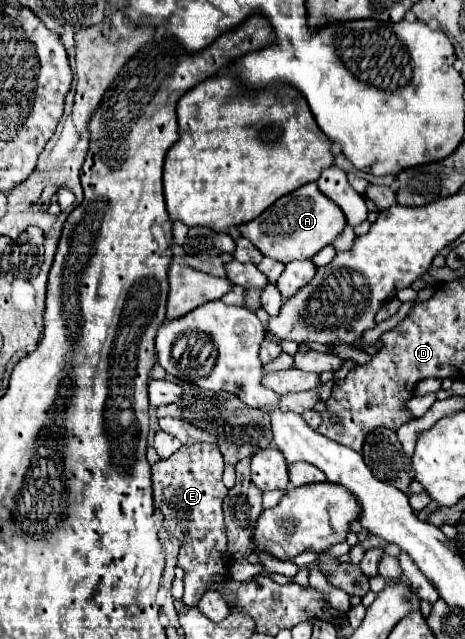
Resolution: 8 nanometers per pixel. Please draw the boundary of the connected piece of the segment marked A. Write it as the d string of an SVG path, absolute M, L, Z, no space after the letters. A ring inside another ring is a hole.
M309 183L277 199L267 211L263 211L253 221L239 225L239 231L265 257L277 259L287 265L297 259L311 259L319 249L331 245L345 225L347 223L345 215L341 215L341 209L329 197L321 195L315 183Z

